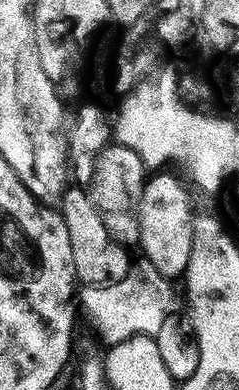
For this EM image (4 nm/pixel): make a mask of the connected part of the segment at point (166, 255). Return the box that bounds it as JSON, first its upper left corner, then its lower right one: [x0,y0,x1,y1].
[137,171,195,279]

